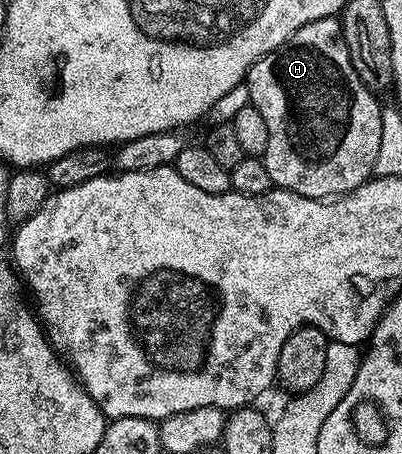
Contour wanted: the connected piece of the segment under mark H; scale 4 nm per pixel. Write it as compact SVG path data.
M339 17L314 20L298 28L286 44L252 65L246 79L247 86L247 101L258 108L270 132L263 159L273 187L307 198L335 200L357 190L373 177L381 141L382 106L376 103L377 95L362 84L358 72L354 72L354 64L350 64L350 52L342 36Z

